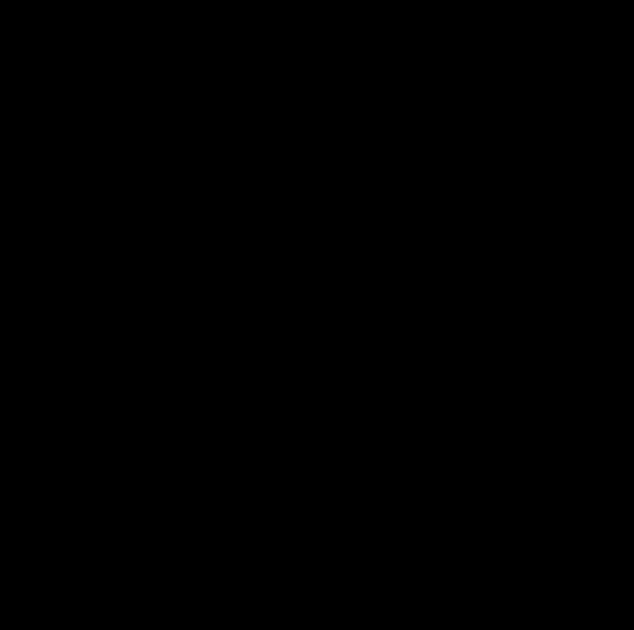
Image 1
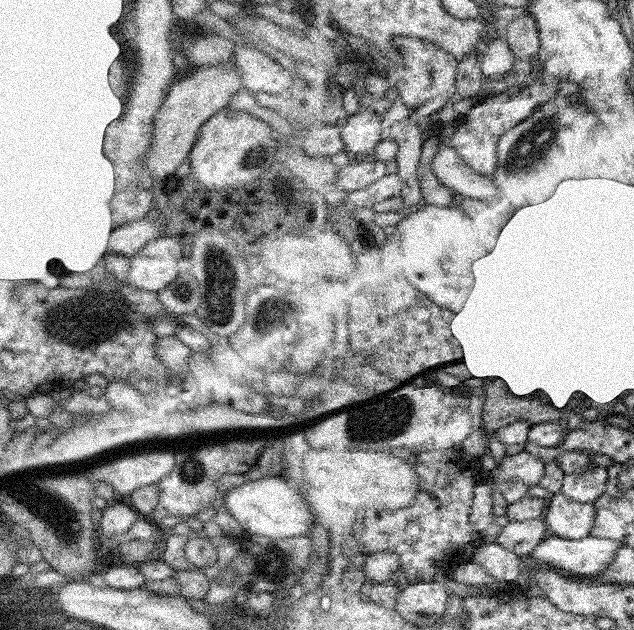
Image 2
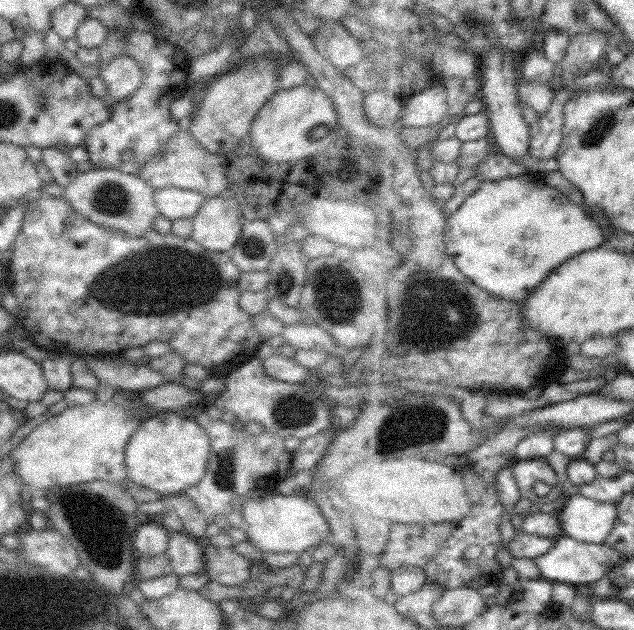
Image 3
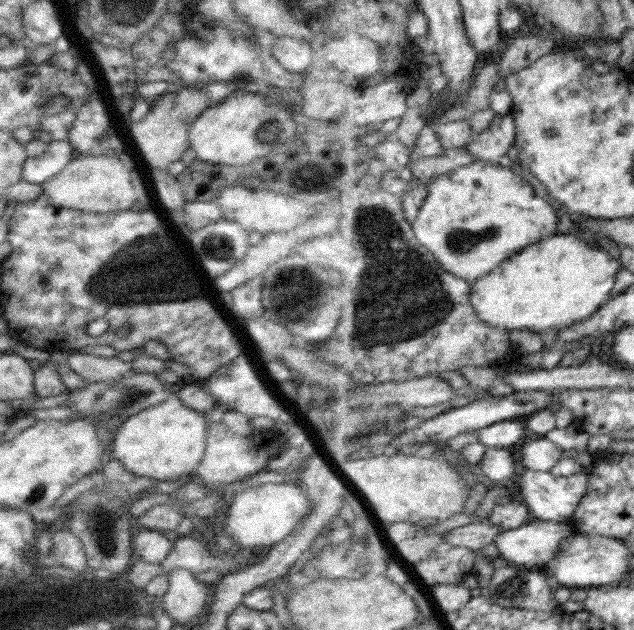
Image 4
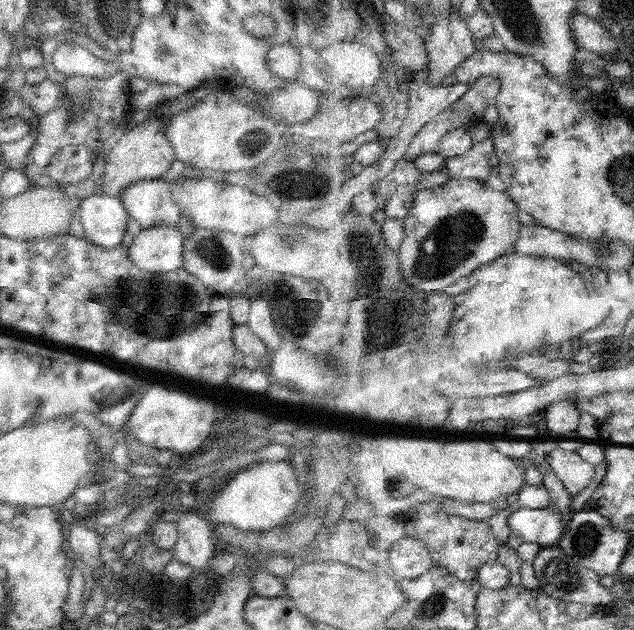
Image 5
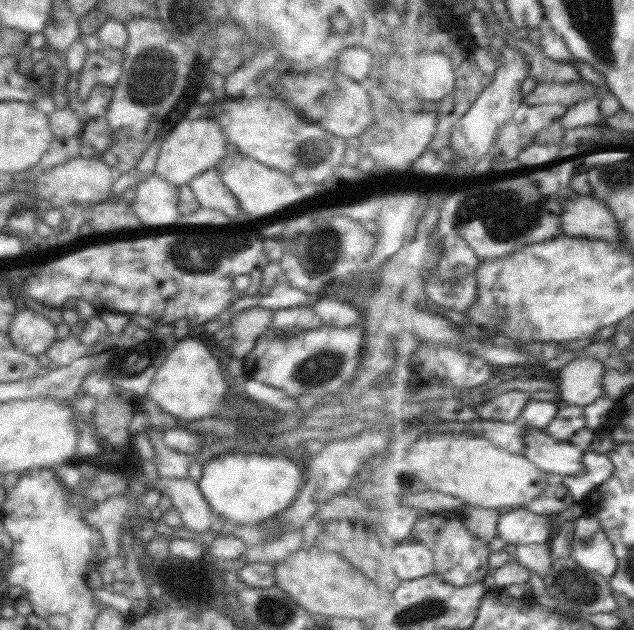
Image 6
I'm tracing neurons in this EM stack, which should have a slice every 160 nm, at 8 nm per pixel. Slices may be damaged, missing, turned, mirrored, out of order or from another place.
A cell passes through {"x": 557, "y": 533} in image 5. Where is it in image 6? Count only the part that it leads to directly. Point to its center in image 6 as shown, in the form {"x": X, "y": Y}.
{"x": 521, "y": 527}

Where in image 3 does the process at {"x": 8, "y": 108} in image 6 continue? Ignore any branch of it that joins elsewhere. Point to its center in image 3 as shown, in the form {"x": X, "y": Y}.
{"x": 0, "y": 173}

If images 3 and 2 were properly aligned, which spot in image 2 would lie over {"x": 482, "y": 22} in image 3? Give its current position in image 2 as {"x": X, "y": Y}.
{"x": 409, "y": 49}

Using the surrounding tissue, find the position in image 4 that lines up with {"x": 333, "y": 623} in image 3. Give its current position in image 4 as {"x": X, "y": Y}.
{"x": 340, "y": 606}

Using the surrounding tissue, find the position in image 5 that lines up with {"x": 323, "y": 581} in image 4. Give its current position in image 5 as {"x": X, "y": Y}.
{"x": 336, "y": 566}

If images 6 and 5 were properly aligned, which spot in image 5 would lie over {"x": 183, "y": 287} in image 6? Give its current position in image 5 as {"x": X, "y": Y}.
{"x": 155, "y": 355}

